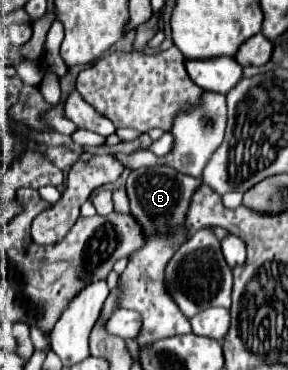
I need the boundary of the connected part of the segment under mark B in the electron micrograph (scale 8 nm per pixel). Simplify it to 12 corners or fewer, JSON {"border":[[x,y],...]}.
{"border":[[168,167],[128,175],[146,245],[120,275],[120,307],[142,315],[138,347],[190,333],[164,267],[188,239],[200,179]]}

